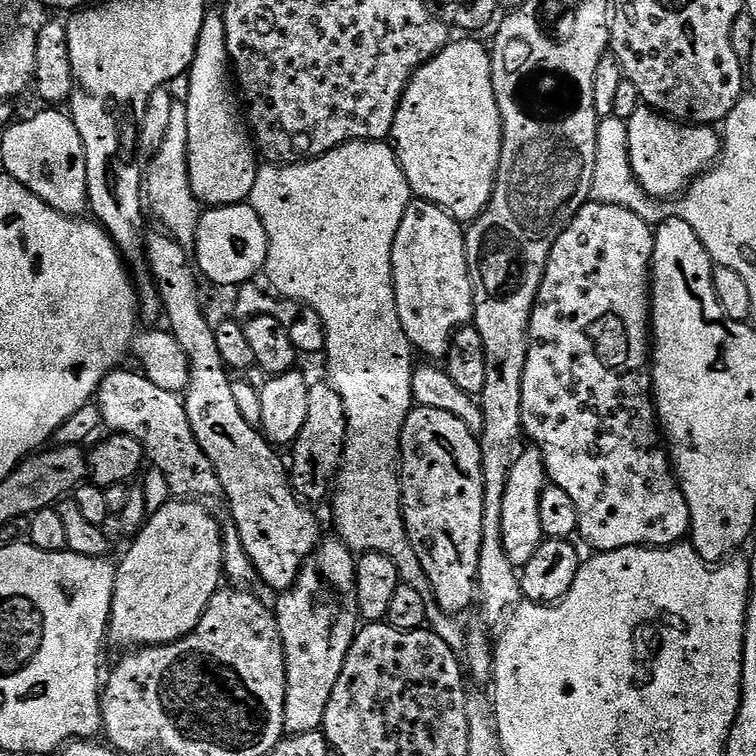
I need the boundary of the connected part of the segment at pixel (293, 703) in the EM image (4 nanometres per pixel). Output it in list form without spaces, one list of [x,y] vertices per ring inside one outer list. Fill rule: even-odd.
[[[324,538],[317,543],[291,583],[279,593],[276,608],[274,604],[274,623],[284,652],[284,731],[289,737],[315,732],[323,725],[326,702],[330,702],[334,682],[342,674],[346,654],[358,631],[358,613],[354,607],[357,557],[342,540],[331,539]]]

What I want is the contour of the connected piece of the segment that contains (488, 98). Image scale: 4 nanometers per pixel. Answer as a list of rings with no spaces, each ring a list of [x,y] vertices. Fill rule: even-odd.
[[[476,38],[453,39],[449,42],[432,60],[425,62],[422,67],[413,73],[404,93],[400,98],[400,104],[396,107],[396,116],[392,119],[392,134],[390,143],[392,151],[396,153],[396,161],[400,163],[402,174],[406,182],[412,188],[413,197],[428,200],[431,204],[436,204],[443,212],[448,212],[458,222],[471,222],[480,216],[487,207],[492,196],[492,181],[496,178],[496,167],[500,161],[500,115],[498,106],[494,98],[494,88],[492,86],[492,57],[489,49],[484,48],[476,41]]]

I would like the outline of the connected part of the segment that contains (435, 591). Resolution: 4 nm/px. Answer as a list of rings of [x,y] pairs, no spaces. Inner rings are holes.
[[[413,407],[404,419],[404,425],[400,430],[400,458],[398,461],[398,475],[400,478],[400,513],[404,515],[404,529],[408,535],[410,546],[414,554],[418,556],[418,562],[428,579],[430,596],[436,599],[435,606],[441,613],[451,618],[459,617],[459,612],[467,610],[468,606],[473,605],[474,593],[477,590],[477,576],[479,574],[479,552],[483,540],[483,516],[486,513],[486,499],[484,496],[484,470],[480,467],[480,446],[479,443],[468,433],[469,425],[463,419],[454,417],[444,410],[430,409],[424,407]]]

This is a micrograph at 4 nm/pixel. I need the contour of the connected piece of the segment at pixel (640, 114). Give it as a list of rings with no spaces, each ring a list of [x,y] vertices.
[[[638,106],[634,110],[634,114],[628,117],[626,127],[628,129],[626,149],[628,162],[632,168],[632,175],[635,176],[637,184],[652,198],[672,196],[675,192],[680,191],[680,193],[683,193],[688,185],[717,159],[722,147],[721,133],[715,127],[685,124],[670,120],[667,116],[653,112],[647,106]]]

